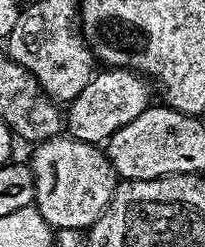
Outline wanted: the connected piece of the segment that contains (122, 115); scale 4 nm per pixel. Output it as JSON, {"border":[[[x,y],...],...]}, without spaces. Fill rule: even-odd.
{"border":[[[102,68],[91,78],[90,83],[68,104],[64,114],[64,126],[69,137],[95,144],[105,143],[124,124],[136,120],[152,104],[151,83],[133,70]]]}

